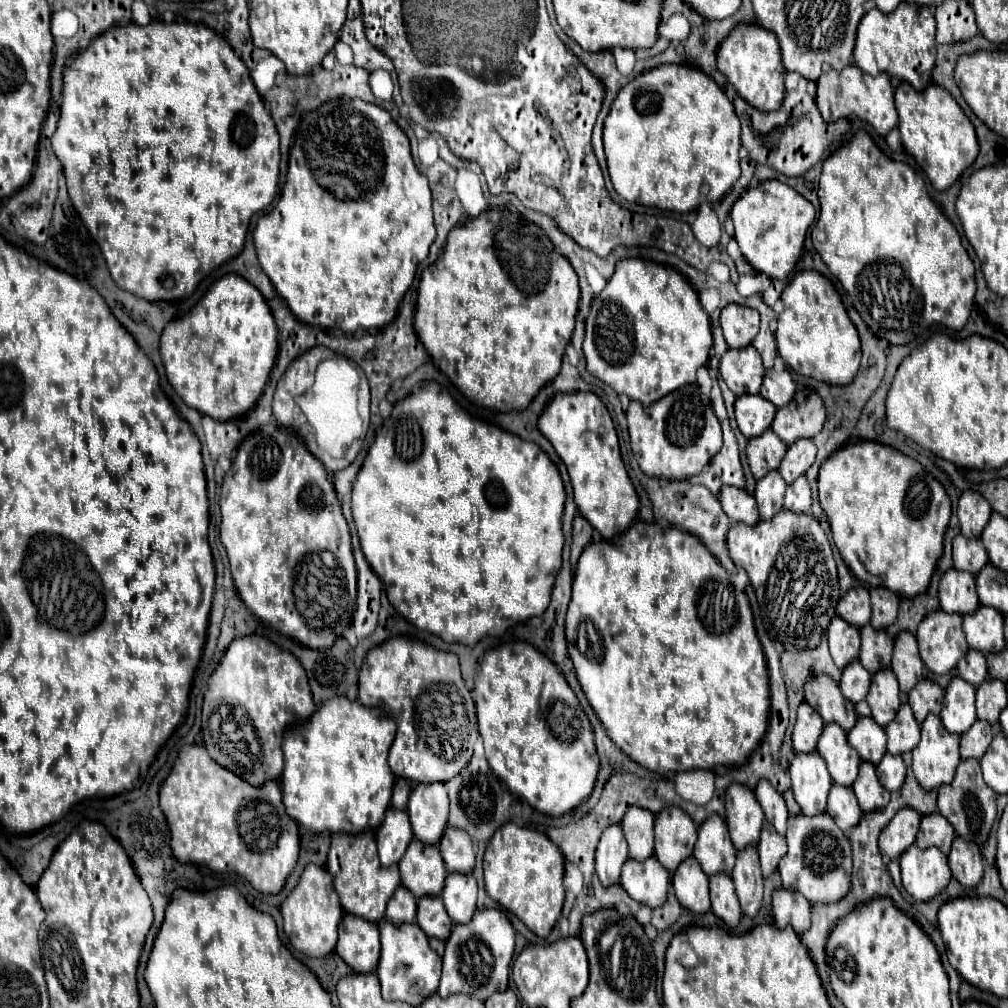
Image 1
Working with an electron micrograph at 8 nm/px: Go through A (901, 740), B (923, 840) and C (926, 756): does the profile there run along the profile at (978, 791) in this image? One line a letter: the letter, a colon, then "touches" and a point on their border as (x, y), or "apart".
A: apart
B: touches (948, 821)
C: touches (951, 777)

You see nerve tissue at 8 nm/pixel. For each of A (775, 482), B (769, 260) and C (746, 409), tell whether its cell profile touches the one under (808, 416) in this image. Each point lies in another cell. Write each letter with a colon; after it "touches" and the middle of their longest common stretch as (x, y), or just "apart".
A: apart
B: apart
C: touches (773, 417)

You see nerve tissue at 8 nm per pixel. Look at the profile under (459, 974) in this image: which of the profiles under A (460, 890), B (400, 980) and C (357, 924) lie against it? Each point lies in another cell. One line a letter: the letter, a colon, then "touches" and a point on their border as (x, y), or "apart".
A: touches (467, 921)
B: touches (440, 974)
C: apart

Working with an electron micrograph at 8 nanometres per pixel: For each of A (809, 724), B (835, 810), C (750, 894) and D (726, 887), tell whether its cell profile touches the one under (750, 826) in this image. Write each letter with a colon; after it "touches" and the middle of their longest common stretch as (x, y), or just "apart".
A: apart
B: apart
C: touches (746, 846)
D: apart

